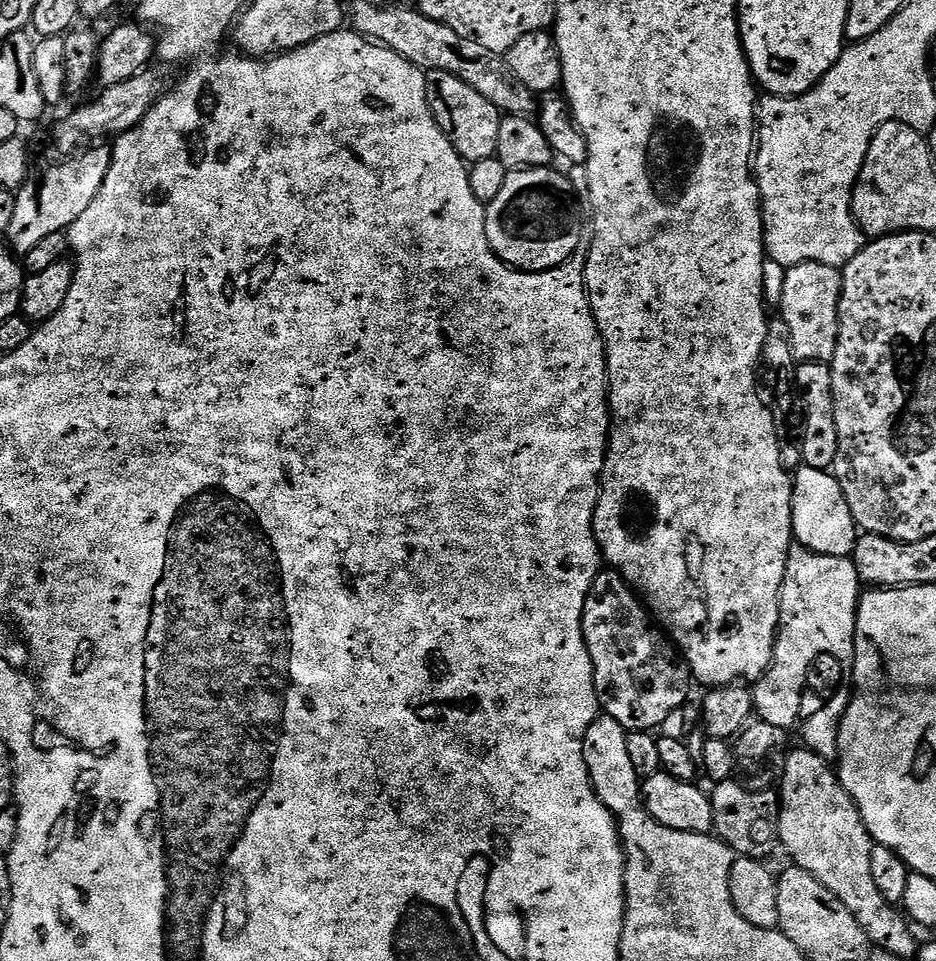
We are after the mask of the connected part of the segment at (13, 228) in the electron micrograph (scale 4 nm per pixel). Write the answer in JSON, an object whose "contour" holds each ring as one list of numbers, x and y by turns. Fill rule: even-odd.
{"contour":[[92,146,79,154,72,154,59,168,52,164,40,177,29,179,15,193,16,205,14,206,14,218,10,218,7,243,17,253,23,254,34,250,42,238,49,234,67,232,82,213,98,198,102,190,102,182,106,182,106,176,112,166,113,149,108,146]]}

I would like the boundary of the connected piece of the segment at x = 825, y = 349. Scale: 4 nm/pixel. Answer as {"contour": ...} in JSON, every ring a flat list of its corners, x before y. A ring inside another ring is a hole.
{"contour":[[802,262,785,271,778,316,790,329,790,346,797,361,813,360,826,364,834,358,841,294,842,272,839,268,826,266,822,262]]}

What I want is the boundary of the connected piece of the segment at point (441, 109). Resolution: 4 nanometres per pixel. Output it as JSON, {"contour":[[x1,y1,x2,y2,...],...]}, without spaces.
{"contour":[[428,72,427,77,430,110,459,156,466,162,495,156,502,113,489,100,482,98,482,94,474,90,474,86,466,86,466,82,462,82,462,78,454,74]]}

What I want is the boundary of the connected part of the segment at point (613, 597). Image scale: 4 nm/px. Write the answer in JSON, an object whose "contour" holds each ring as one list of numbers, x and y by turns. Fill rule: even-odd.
{"contour":[[601,570,594,578,584,603,582,630,590,654,596,697,603,715,614,718,627,732,652,732,663,729,674,710,687,705,688,691,694,688,692,670,682,659,671,639,658,627,631,584,616,570]]}

